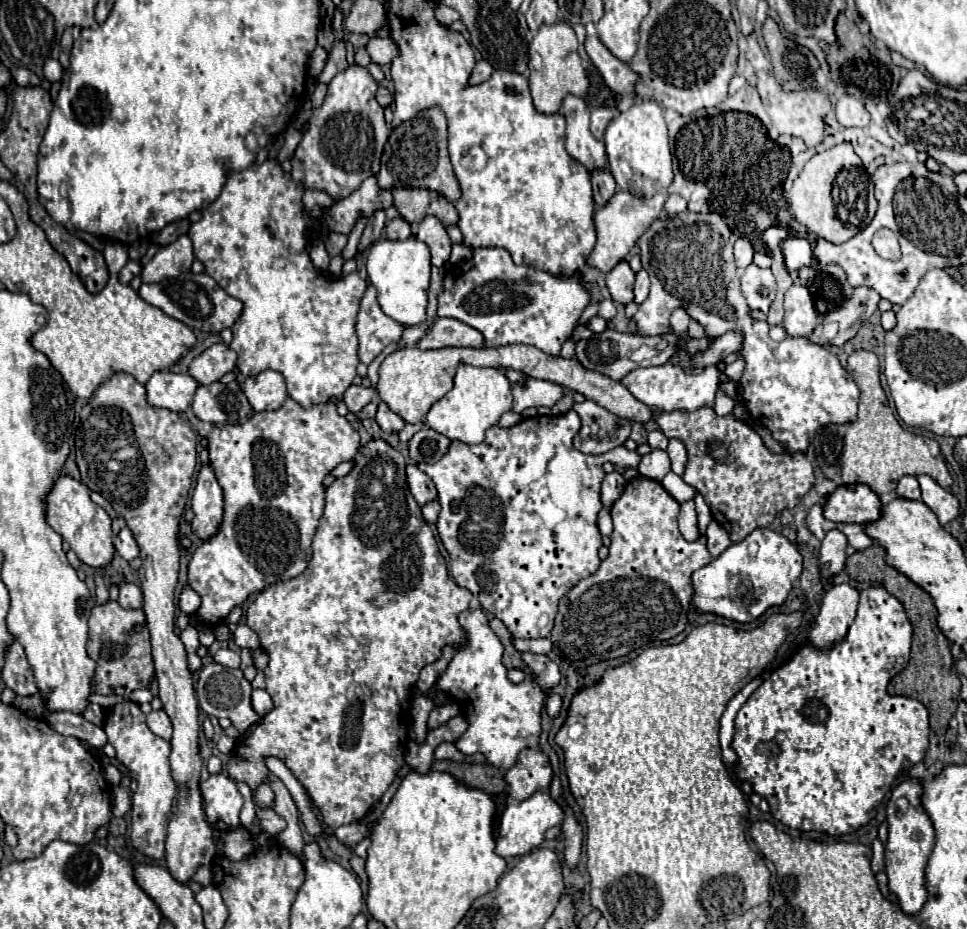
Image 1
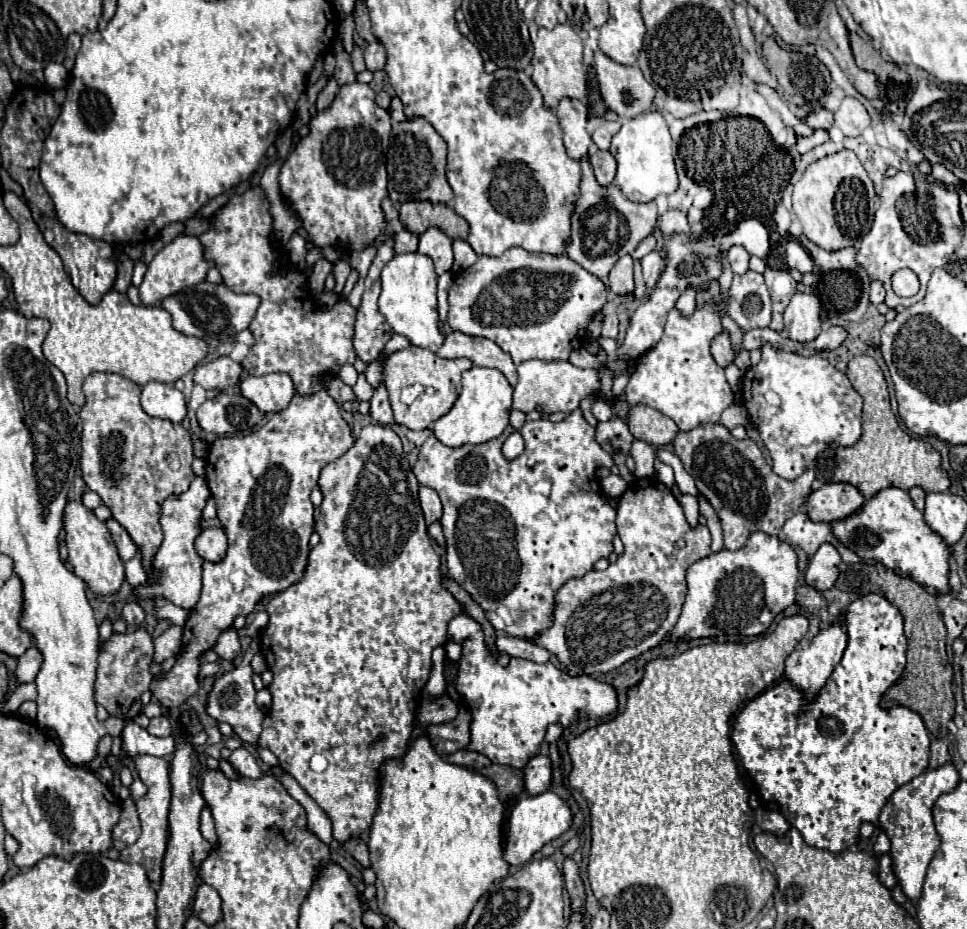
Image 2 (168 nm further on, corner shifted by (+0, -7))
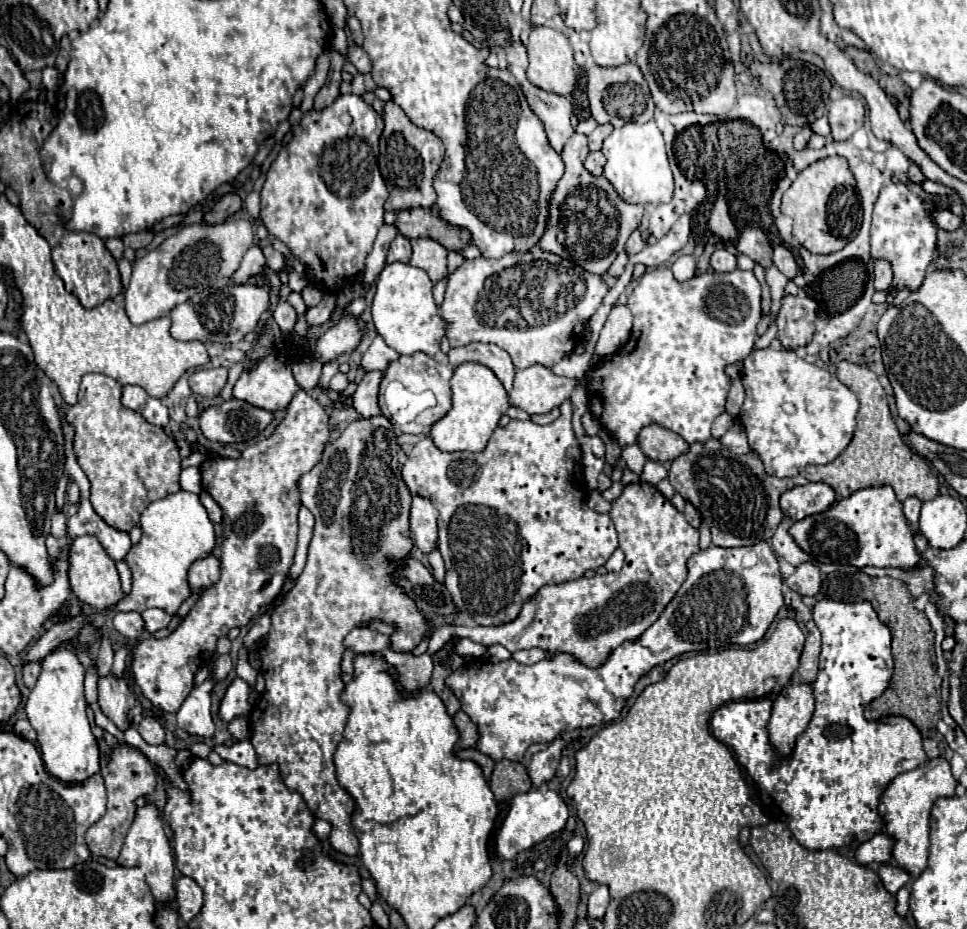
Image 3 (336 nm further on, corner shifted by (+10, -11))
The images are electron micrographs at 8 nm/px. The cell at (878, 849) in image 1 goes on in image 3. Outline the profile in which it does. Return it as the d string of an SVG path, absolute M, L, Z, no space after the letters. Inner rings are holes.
M882 864L882 866L878 868L878 876L880 876L884 888L886 888L890 894L896 894L896 892L910 880L908 872L904 872L904 870L900 870L900 868L892 866L892 864Z

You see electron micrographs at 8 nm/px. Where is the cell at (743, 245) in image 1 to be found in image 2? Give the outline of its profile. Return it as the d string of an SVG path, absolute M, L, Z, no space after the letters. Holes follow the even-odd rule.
M732 246L728 250L728 262L730 262L734 274L748 272L748 258L750 258L750 254L742 246Z

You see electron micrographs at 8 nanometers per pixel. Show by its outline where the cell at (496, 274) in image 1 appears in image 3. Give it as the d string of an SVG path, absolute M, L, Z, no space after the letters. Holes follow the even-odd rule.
M534 246L526 254L510 252L496 260L464 260L464 264L448 278L440 316L446 320L446 338L452 348L466 346L470 342L492 342L510 354L516 368L528 368L532 364L554 366L580 342L588 318L596 312L606 292L608 286L600 276L590 274L584 268L576 270L574 262Z

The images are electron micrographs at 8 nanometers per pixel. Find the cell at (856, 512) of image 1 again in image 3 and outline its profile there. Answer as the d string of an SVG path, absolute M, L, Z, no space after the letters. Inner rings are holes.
M806 484L784 492L780 498L780 508L784 516L796 522L804 520L806 516L826 512L826 508L834 504L834 500L836 492L828 484Z

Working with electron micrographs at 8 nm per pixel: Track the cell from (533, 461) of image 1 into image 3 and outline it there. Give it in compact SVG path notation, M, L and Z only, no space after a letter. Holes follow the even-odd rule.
M566 400L560 406L560 418L554 420L552 424L538 426L538 424L534 424L530 420L528 422L510 420L506 426L498 426L494 430L488 446L482 452L442 452L442 450L438 450L434 446L432 438L426 436L408 454L408 460L402 466L402 478L404 478L406 486L408 486L408 490L412 494L428 498L440 512L440 516L438 516L438 550L442 552L442 558L446 562L444 586L450 592L456 608L462 610L462 612L468 612L480 626L500 626L500 624L508 624L510 620L516 620L522 604L526 600L530 600L542 586L576 580L586 570L596 570L596 568L604 566L606 560L612 556L612 552L618 548L616 530L614 530L614 524L612 524L610 516L598 514L598 512L594 512L594 510L590 510L586 506L588 488L586 488L584 480L580 480L580 476L582 476L582 464L580 462L582 462L582 450L580 450L580 444L578 444L578 440L576 440L576 436L572 432L572 404L570 404L570 400Z

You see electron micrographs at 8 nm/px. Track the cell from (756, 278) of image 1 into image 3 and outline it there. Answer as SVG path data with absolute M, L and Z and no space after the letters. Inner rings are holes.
M654 268L638 280L638 286L628 298L628 308L634 314L630 340L612 358L590 370L590 412L610 430L620 446L634 444L640 428L652 422L674 430L688 444L706 442L712 420L724 412L730 390L730 378L724 374L724 366L744 360L758 337L757 325L762 317L758 280L752 272L734 270L728 274L708 272L680 284L674 280L670 268Z

